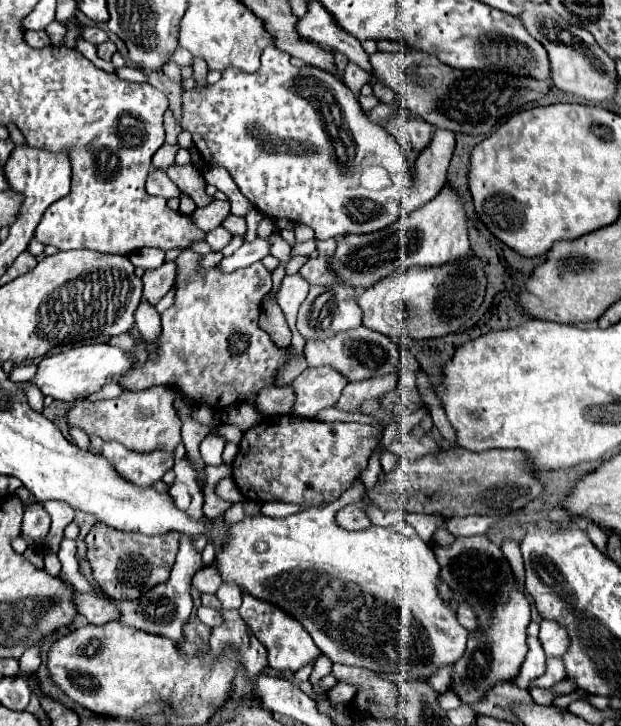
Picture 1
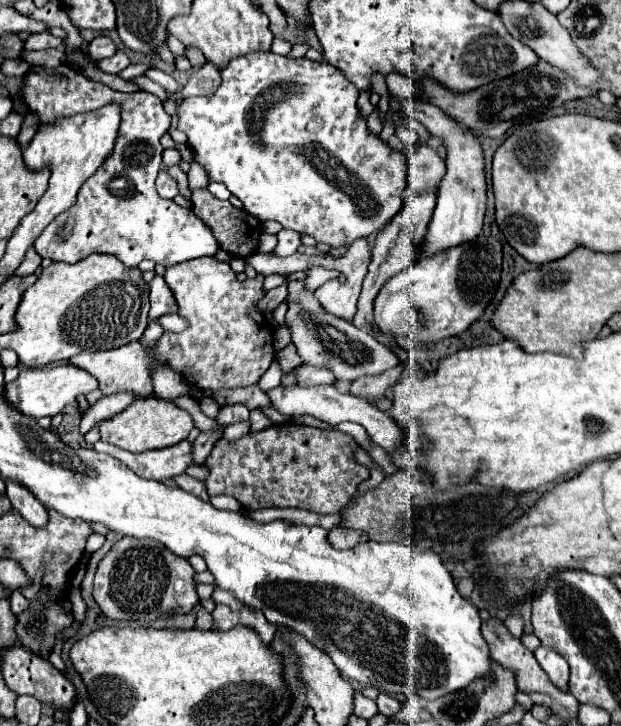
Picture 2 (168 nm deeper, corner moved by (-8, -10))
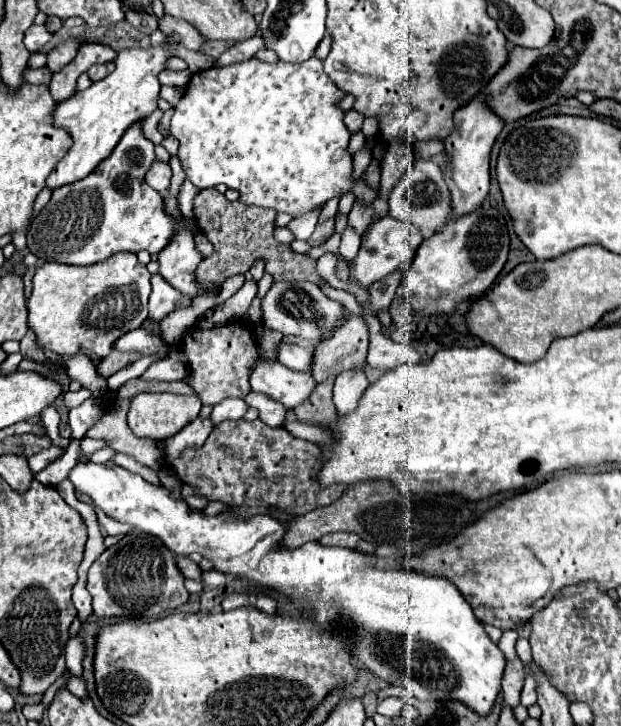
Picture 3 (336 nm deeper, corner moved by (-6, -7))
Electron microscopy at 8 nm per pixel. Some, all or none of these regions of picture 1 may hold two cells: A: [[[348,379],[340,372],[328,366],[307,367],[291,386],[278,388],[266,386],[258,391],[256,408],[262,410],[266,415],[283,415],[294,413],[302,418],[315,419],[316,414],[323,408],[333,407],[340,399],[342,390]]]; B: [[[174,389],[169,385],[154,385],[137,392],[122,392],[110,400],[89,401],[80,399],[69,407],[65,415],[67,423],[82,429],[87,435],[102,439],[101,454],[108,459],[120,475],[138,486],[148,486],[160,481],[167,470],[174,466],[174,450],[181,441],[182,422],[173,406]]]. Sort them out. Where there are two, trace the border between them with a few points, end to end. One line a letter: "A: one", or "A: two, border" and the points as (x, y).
A: two, border (291, 386), (294, 397), (291, 405), (292, 412)
B: two, border (102, 440), (116, 439), (128, 448), (135, 450), (164, 449), (173, 451)

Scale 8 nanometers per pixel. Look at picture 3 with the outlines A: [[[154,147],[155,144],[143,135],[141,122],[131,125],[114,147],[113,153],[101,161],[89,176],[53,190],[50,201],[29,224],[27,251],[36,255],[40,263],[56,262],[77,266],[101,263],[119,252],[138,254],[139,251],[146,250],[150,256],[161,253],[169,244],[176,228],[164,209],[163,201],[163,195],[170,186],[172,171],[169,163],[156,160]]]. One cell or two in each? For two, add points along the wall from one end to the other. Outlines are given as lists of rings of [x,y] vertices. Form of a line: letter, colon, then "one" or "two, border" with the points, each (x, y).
A: two, border (155, 159), (149, 165), (144, 175), (144, 180), (162, 195)

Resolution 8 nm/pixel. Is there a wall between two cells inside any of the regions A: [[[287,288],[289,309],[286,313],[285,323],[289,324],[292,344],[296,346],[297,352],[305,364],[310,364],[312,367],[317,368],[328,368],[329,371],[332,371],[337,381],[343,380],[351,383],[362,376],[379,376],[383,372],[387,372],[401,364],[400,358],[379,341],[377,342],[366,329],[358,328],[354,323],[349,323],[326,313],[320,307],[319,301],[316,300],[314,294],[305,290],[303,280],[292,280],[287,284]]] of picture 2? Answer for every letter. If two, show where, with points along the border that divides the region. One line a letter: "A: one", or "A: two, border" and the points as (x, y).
A: one

